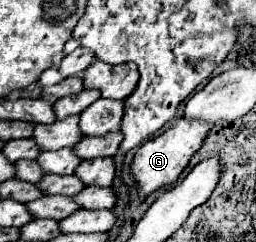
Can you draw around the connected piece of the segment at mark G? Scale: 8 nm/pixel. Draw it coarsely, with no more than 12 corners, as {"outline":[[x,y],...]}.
{"outline":[[177,119],[131,163],[141,199],[171,185],[209,125]]}

